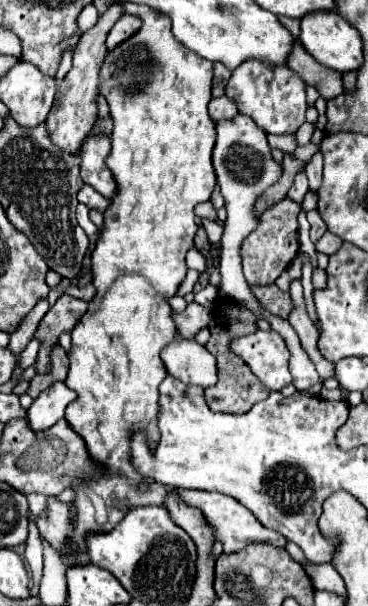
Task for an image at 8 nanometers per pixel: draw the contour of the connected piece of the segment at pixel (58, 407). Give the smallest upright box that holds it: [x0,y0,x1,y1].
[28,382,76,432]

